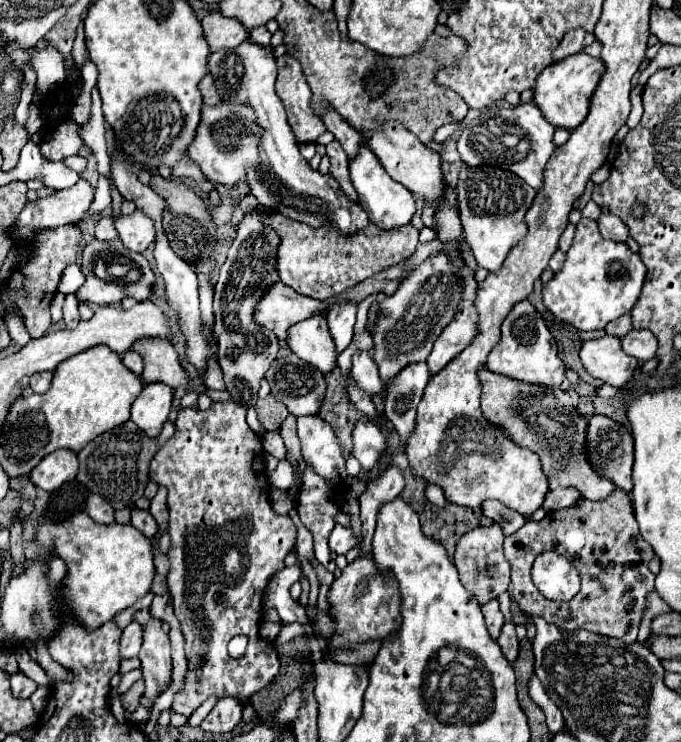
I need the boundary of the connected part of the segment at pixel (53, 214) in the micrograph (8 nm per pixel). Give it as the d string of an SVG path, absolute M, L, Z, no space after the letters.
M80 178L70 188L64 188L64 190L58 190L58 192L46 196L46 198L38 198L34 202L28 202L24 206L24 210L20 212L18 222L16 222L18 236L12 236L12 238L20 244L20 242L26 242L34 230L56 228L56 226L64 226L64 224L78 224L84 218L84 214L90 210L92 200L94 200L94 188L92 188L92 184L88 184L88 180Z

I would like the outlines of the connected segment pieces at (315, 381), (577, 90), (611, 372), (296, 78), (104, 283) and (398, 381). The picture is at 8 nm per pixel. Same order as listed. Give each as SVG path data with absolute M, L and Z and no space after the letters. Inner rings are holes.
M280 352L278 358L272 362L270 370L266 372L266 380L272 388L272 394L284 402L284 406L288 408L288 412L292 416L310 416L310 414L318 414L320 406L324 402L324 394L326 394L326 382L324 382L324 374L318 372L318 368L314 368L312 364L306 364L304 360L300 360L298 356L294 356L294 352Z
M586 52L554 62L538 76L534 88L534 102L542 110L544 118L550 120L550 124L554 124L556 128L574 130L578 124L582 124L582 120L588 114L590 96L594 94L594 88L598 88L598 80L602 80L602 72L606 72L606 64L602 64L602 58L594 58Z
M616 336L584 342L580 360L590 376L612 386L624 386L628 380L632 380L636 368L640 366L638 360L622 352L620 338Z
M282 54L278 58L276 94L280 96L280 100L284 100L288 124L298 144L316 142L318 136L326 132L324 122L310 108L310 88L306 88L302 66L290 54Z
M120 240L114 242L90 242L82 250L82 272L86 276L86 282L82 288L76 292L78 300L84 300L88 304L98 304L98 306L118 306L124 298L134 298L136 302L150 300L154 294L154 272L150 268L150 262L136 252L130 252ZM96 266L106 266L108 274L112 276L110 280L102 280L96 274Z
M414 362L400 370L386 388L386 418L394 424L402 442L414 432L416 424L416 408L422 398L422 392L430 380L430 372L426 362Z

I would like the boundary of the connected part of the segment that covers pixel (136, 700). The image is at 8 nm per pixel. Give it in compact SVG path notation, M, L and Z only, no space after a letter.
M138 680L136 684L132 684L132 688L128 692L124 692L122 696L122 704L128 712L134 712L138 706L140 706L140 700L142 700L142 694L144 694L144 680Z

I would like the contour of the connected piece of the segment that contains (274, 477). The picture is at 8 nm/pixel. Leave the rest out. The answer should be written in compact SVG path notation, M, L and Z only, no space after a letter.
M284 458L278 462L276 470L272 470L268 474L268 482L272 488L280 488L280 490L290 490L290 486L294 484L294 468L292 464Z

